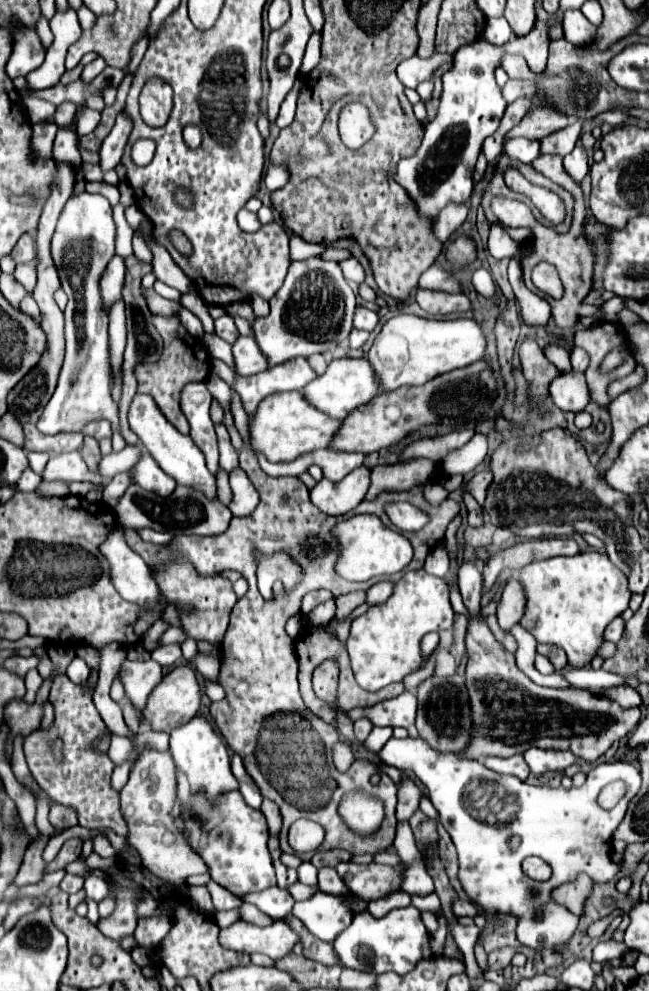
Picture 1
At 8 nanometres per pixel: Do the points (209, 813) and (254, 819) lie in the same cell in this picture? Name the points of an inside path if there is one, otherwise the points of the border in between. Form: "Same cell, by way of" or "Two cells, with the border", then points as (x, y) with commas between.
Same cell, by way of (250, 827)

